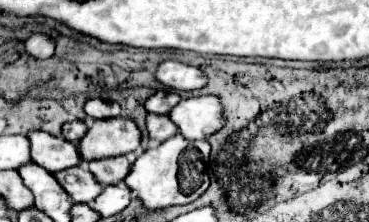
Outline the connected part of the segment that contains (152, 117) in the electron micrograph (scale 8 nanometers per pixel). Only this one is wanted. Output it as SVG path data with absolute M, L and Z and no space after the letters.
M147 114L147 132L151 140L159 140L165 142L167 138L177 134L177 126L171 122L171 118L167 116L157 116L157 114Z

